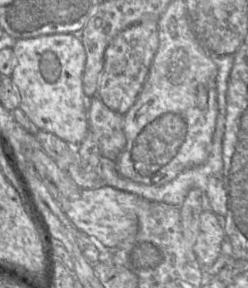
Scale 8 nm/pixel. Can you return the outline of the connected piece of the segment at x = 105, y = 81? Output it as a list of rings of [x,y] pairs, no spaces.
[[[144,20],[129,26],[118,33],[108,44],[97,95],[109,109],[124,115],[135,103],[158,45],[158,21],[155,20]]]

